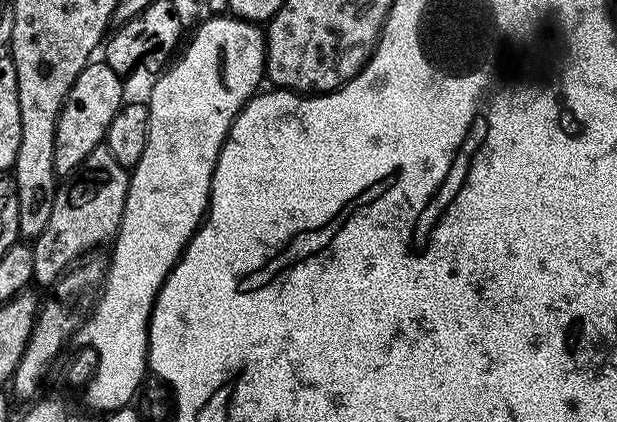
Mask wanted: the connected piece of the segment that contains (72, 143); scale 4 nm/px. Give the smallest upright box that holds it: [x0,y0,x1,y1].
[54,60,125,175]

